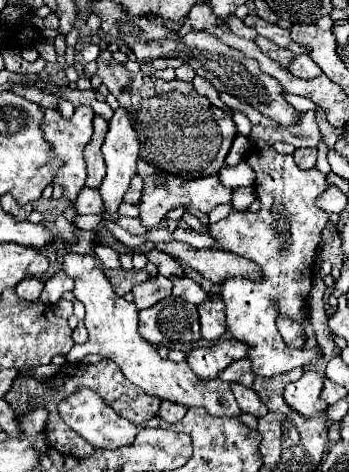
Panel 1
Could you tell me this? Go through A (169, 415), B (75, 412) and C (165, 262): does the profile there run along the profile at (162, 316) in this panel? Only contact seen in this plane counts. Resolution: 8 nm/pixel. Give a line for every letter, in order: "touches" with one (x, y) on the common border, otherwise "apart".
A: apart
B: apart
C: apart

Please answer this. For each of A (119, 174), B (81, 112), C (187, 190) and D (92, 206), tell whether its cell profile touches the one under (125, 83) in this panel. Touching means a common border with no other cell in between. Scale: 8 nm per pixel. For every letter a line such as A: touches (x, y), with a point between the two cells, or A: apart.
A: touches (134, 130)
B: apart
C: touches (173, 174)
D: apart

